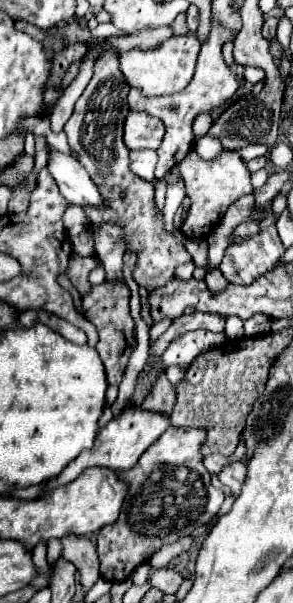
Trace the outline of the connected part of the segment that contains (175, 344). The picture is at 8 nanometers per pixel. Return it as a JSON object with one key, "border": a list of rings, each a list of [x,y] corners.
{"border":[[[195,330],[195,332],[185,332],[179,338],[175,338],[169,348],[165,348],[163,356],[163,364],[171,366],[171,364],[191,364],[199,354],[219,346],[221,342],[225,342],[225,334],[213,334],[213,332],[205,332],[205,330]]]}

